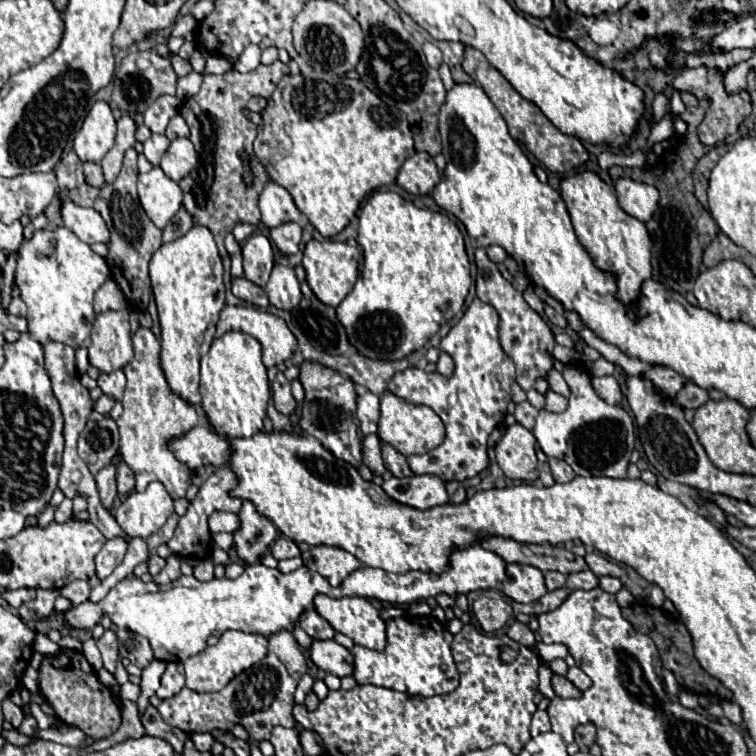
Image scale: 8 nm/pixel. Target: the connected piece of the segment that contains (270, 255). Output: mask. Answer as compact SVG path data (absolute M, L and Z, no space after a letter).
M254 232L242 244L242 260L244 260L244 278L264 288L270 270L274 266L274 252L270 240L264 234Z

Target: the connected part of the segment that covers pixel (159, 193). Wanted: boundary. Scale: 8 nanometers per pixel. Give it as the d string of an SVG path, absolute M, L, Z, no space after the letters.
M160 166L138 176L138 198L144 212L158 228L164 228L182 206L180 186L170 180Z

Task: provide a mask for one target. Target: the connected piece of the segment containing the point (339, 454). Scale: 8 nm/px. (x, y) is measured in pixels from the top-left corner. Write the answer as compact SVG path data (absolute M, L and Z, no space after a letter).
M304 360L300 364L300 376L298 380L304 386L304 402L302 402L302 414L300 414L300 428L314 436L326 450L330 450L338 460L344 460L348 464L360 466L360 450L362 450L362 440L358 436L358 426L356 426L356 390L354 382L340 372L318 364L318 362L308 362Z

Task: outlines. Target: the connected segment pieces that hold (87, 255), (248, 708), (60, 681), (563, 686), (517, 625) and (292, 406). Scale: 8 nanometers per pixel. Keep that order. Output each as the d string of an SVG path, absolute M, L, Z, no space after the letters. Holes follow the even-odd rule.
M60 226L56 230L36 230L32 240L24 240L18 248L16 284L28 306L28 332L40 344L62 342L72 348L90 346L90 328L94 324L92 300L94 292L108 280L110 268L102 256L92 252L72 230Z
M276 632L274 636L268 636L268 642L274 642L274 680L270 682L270 674L264 676L262 672L250 674L242 672L226 688L214 694L198 694L194 690L182 688L178 694L174 694L168 700L162 700L158 706L158 712L162 714L164 722L172 728L180 728L184 732L210 732L214 728L232 730L236 724L244 726L248 734L254 740L266 740L274 726L294 728L294 690L302 674L306 672L306 658L300 652L298 642L290 632ZM290 668L290 674L288 674ZM226 712L226 718L220 718Z
M62 650L54 658L44 658L44 662L40 666L40 690L42 690L44 698L52 704L52 708L56 710L56 716L62 722L80 728L84 734L92 736L94 740L108 738L120 726L122 712L120 712L120 706L118 706L114 694L110 692L108 686L104 686L96 678L94 668L78 652Z
M554 674L552 676L552 688L556 692L556 696L560 698L574 698L574 696L582 696L582 690L578 690L568 678Z
M514 620L514 622L510 624L510 628L508 628L508 632L506 632L506 634L508 634L512 640L516 640L516 642L524 644L526 648L532 648L532 644L536 642L536 638L534 638L532 630L530 630L526 624L518 622L518 620Z
M278 372L278 376L272 382L272 398L274 398L274 406L280 414L288 416L296 410L296 400L290 392L290 382L286 380L286 376L282 372Z

